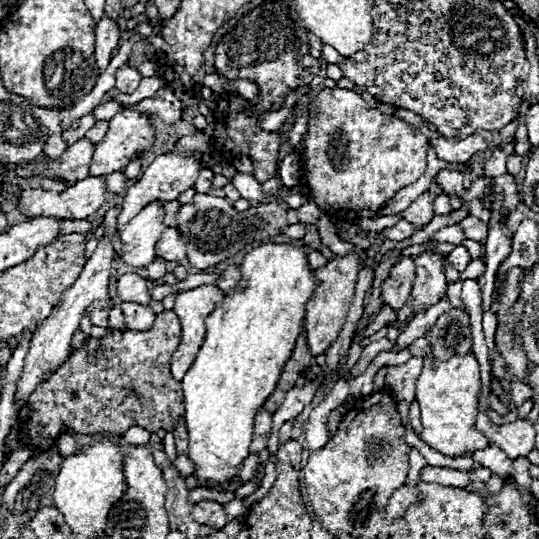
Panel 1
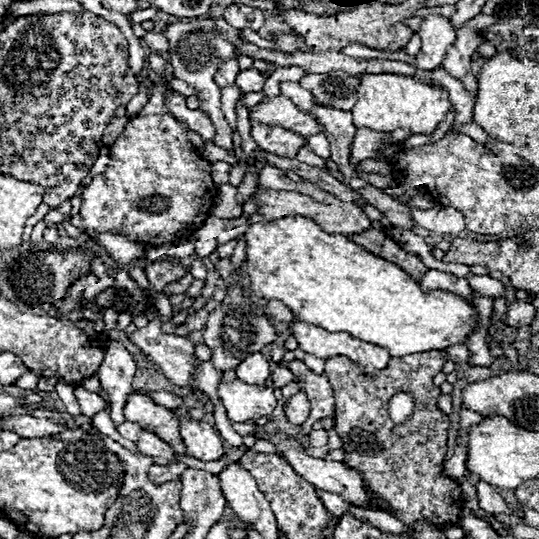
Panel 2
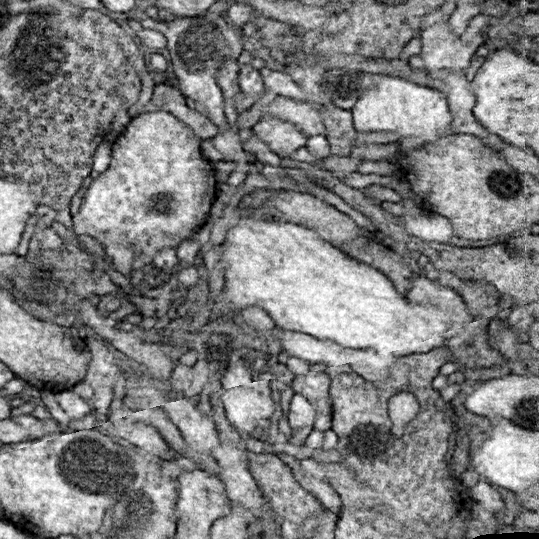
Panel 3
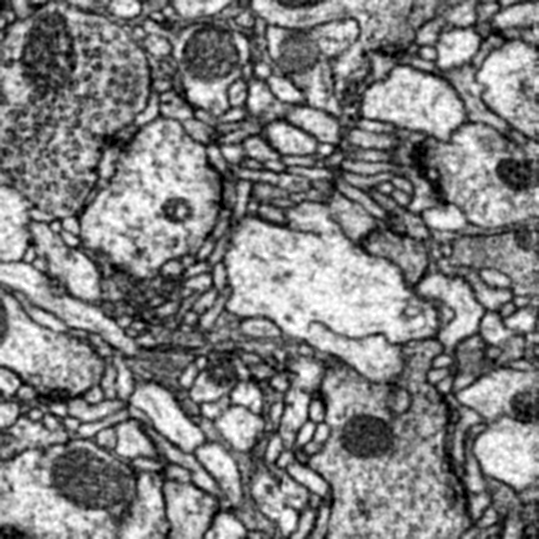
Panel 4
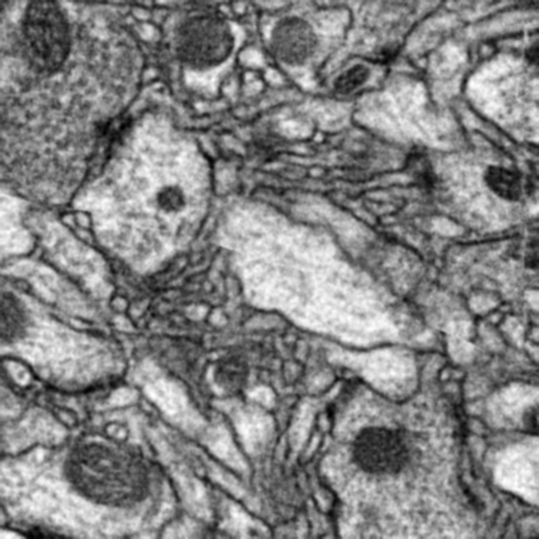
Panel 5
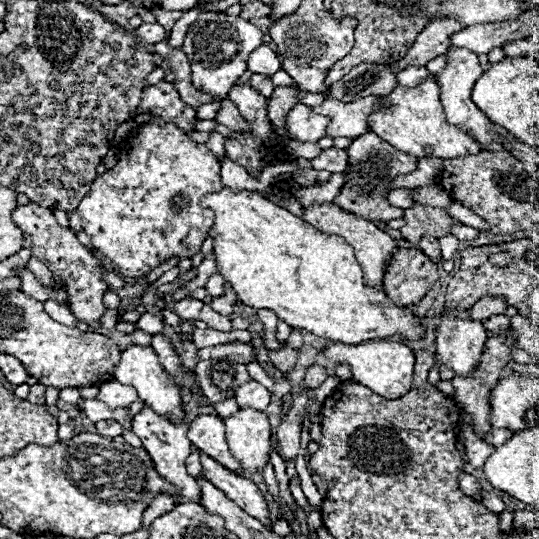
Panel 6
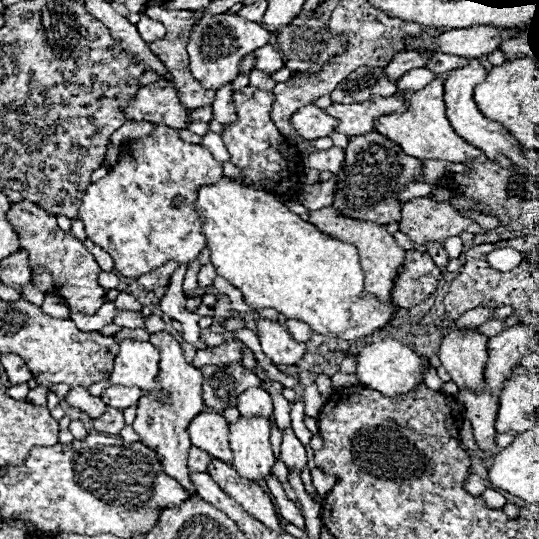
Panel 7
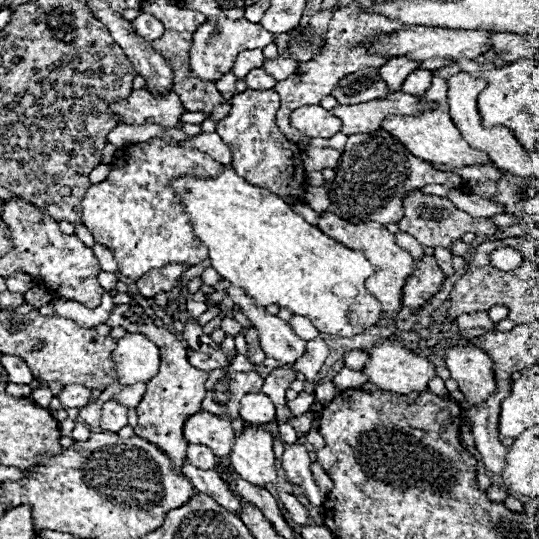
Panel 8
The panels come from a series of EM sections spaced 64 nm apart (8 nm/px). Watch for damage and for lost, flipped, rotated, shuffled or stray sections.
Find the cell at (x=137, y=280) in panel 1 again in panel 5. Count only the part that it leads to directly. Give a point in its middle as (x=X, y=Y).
(x=300, y=429)

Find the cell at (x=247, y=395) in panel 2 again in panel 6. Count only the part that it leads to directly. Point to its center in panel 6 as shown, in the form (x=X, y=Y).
(x=249, y=435)

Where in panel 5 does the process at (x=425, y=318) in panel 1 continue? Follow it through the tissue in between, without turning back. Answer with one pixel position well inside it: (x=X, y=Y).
(x=275, y=79)

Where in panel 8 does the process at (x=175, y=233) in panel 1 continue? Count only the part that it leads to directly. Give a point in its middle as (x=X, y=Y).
(x=256, y=408)

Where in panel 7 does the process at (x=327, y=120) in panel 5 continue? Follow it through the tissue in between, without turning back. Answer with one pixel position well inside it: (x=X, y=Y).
(x=353, y=119)

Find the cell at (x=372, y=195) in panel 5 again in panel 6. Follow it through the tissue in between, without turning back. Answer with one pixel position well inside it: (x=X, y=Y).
(x=402, y=198)

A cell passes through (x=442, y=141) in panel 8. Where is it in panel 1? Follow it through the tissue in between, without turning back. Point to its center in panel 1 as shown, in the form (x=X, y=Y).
(x=447, y=391)

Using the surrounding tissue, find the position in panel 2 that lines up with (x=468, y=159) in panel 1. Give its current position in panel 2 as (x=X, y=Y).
(x=153, y=73)

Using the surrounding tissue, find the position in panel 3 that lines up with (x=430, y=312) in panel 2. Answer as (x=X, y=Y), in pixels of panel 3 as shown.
(x=414, y=317)

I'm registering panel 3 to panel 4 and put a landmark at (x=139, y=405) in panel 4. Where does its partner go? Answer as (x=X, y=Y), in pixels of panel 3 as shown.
(x=132, y=397)

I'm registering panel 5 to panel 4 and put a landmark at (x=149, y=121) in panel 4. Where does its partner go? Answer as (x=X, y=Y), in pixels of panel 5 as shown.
(x=141, y=108)

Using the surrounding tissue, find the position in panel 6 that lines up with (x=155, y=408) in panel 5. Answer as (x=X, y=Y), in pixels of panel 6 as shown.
(x=146, y=405)

